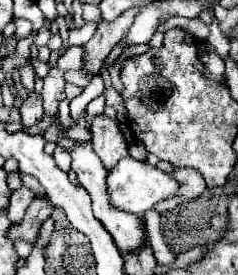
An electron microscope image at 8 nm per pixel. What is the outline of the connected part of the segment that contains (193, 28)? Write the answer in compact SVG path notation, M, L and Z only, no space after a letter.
M170 17L157 28L157 32L167 32L168 30L179 27L187 31L196 39L205 42L209 36L208 26L199 18Z

